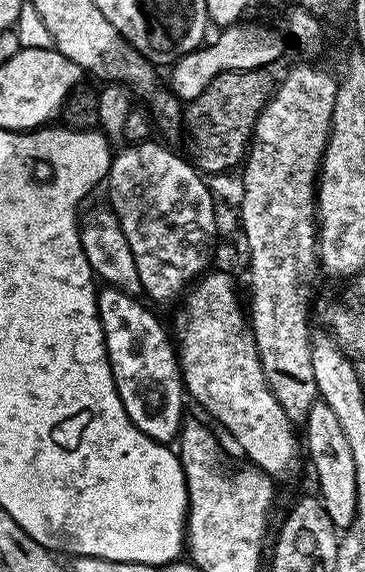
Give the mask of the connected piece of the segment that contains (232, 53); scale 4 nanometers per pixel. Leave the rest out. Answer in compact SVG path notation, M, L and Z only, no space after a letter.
M237 22L223 27L218 38L179 58L171 67L168 82L177 99L187 102L198 98L206 90L209 82L222 72L250 72L267 69L276 60L276 32L266 25L256 22Z

